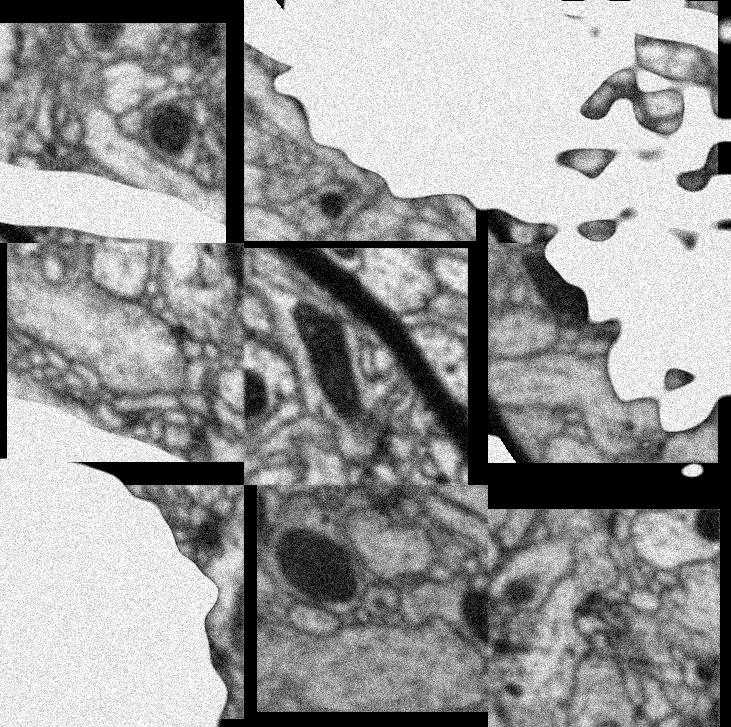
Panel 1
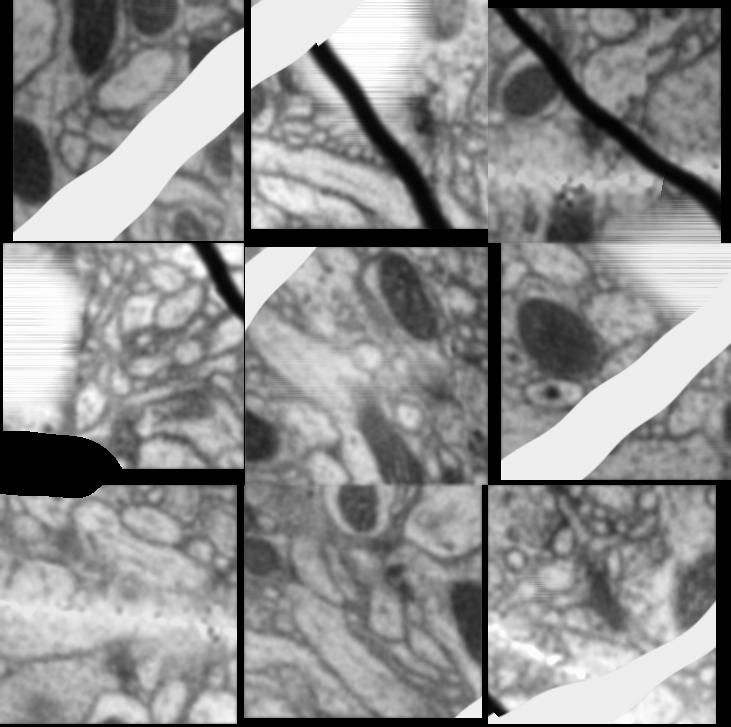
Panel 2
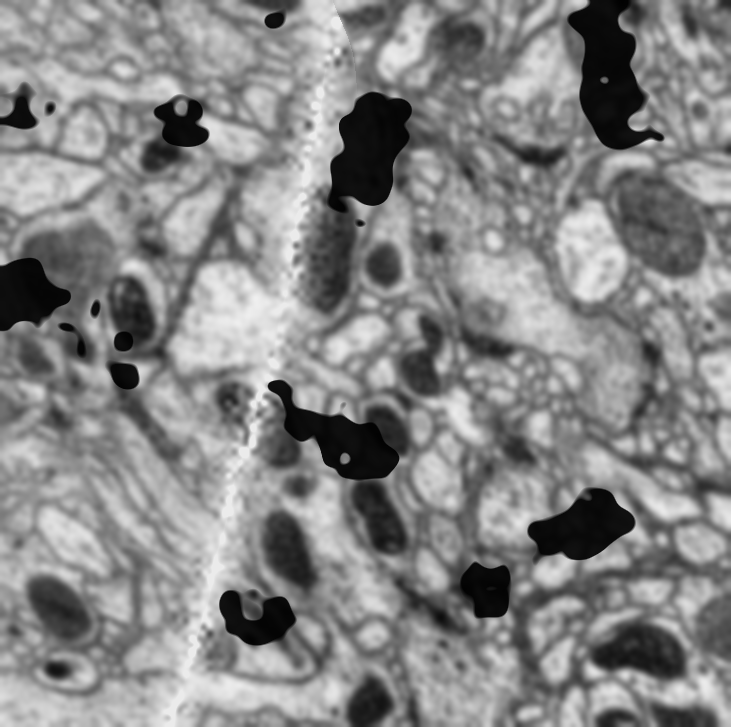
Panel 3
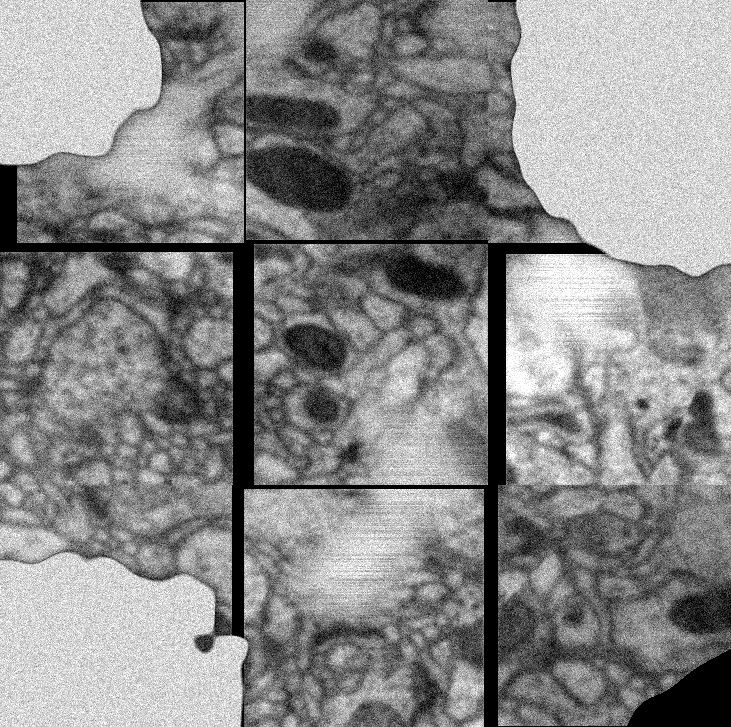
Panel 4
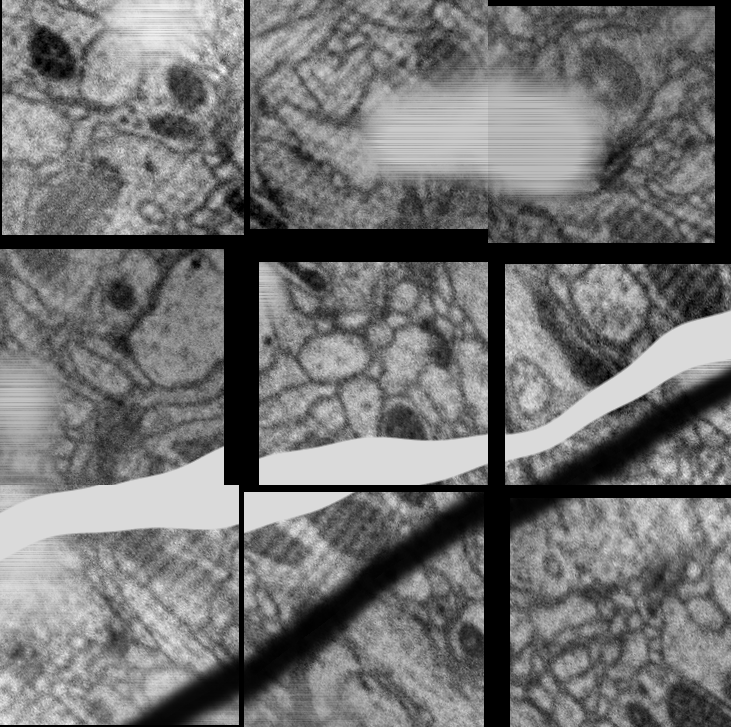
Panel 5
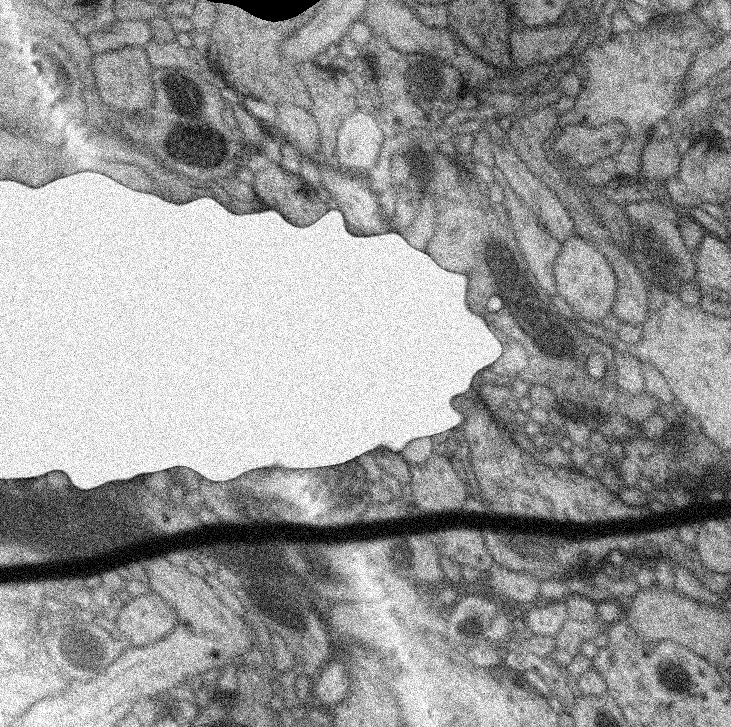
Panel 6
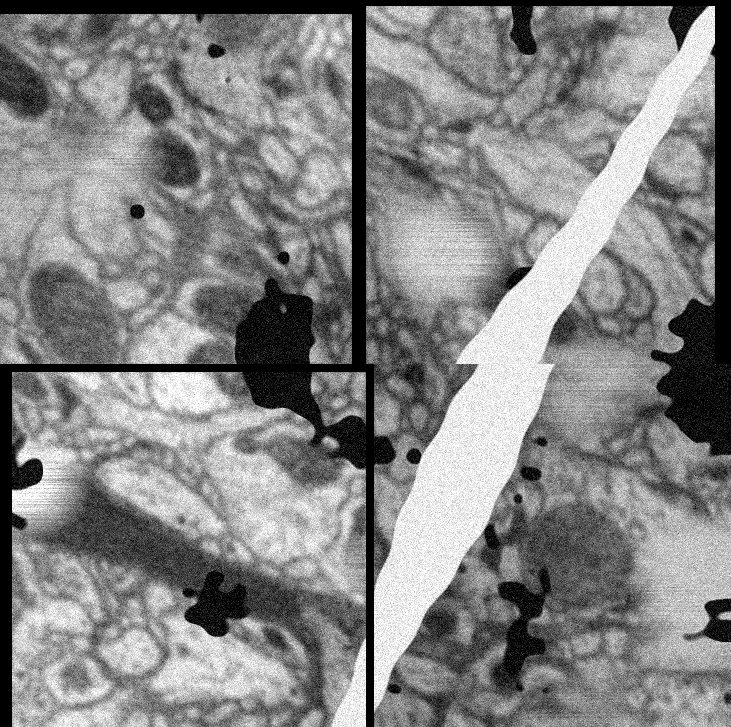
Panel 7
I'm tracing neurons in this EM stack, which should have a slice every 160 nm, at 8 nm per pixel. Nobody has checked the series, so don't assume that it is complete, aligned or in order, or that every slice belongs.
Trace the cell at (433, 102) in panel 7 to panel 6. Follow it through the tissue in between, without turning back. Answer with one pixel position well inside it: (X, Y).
(387, 18)

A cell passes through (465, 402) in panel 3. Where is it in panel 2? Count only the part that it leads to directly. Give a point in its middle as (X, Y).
(302, 201)

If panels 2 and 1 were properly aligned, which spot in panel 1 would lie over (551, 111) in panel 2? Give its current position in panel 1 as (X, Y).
(558, 600)

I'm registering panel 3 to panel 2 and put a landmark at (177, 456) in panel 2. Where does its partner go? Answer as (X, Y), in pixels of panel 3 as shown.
(625, 695)

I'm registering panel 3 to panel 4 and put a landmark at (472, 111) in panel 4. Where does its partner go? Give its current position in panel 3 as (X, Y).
(111, 524)

